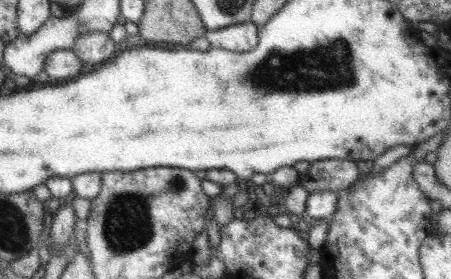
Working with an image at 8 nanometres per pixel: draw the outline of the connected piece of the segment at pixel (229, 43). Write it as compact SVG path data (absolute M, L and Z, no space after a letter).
M251 22L230 25L215 31L206 30L211 48L228 49L232 52L246 52L258 44L258 25Z

